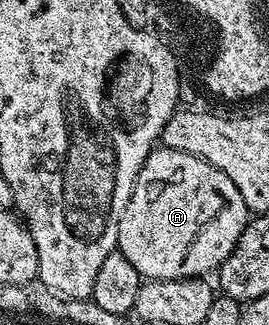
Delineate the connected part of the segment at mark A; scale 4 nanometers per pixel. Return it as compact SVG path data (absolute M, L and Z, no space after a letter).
M153 149L142 164L132 189L132 198L118 220L118 252L138 268L145 279L199 278L219 271L220 265L230 256L250 221L250 211L242 200L242 192L234 188L234 180L206 160L193 154Z

